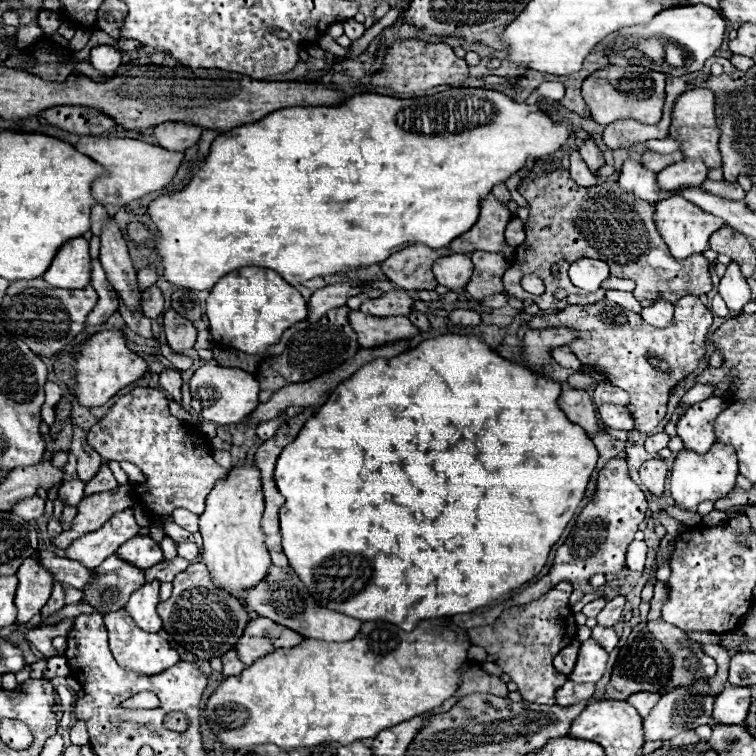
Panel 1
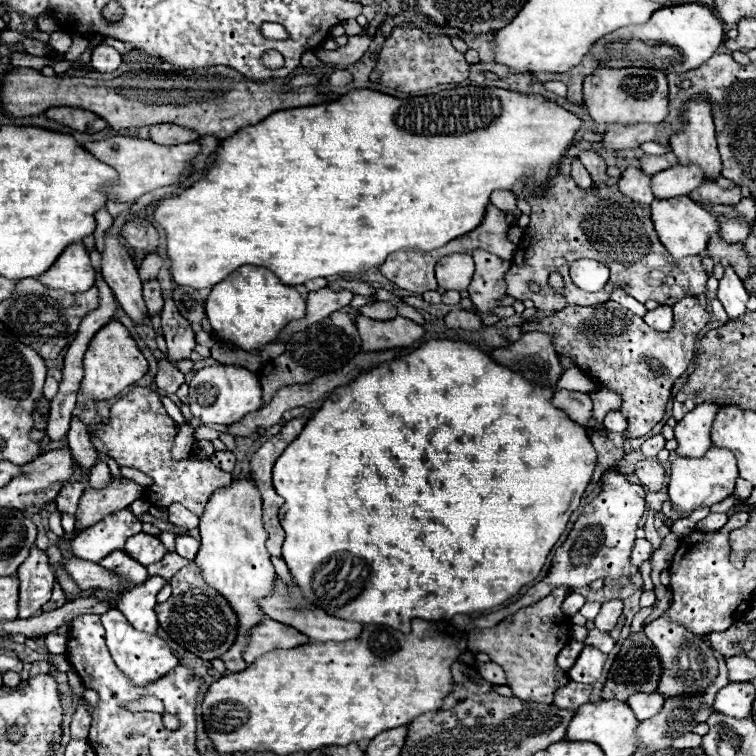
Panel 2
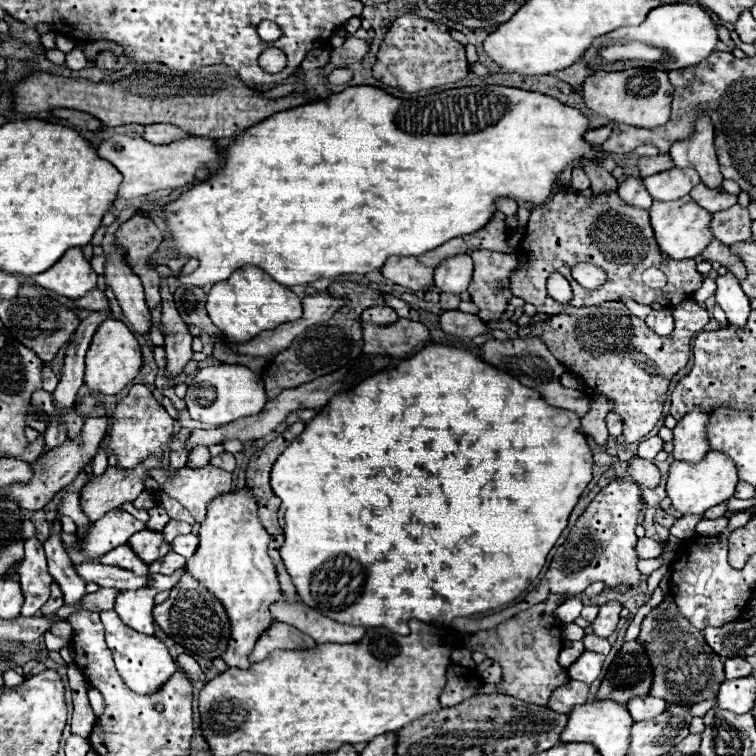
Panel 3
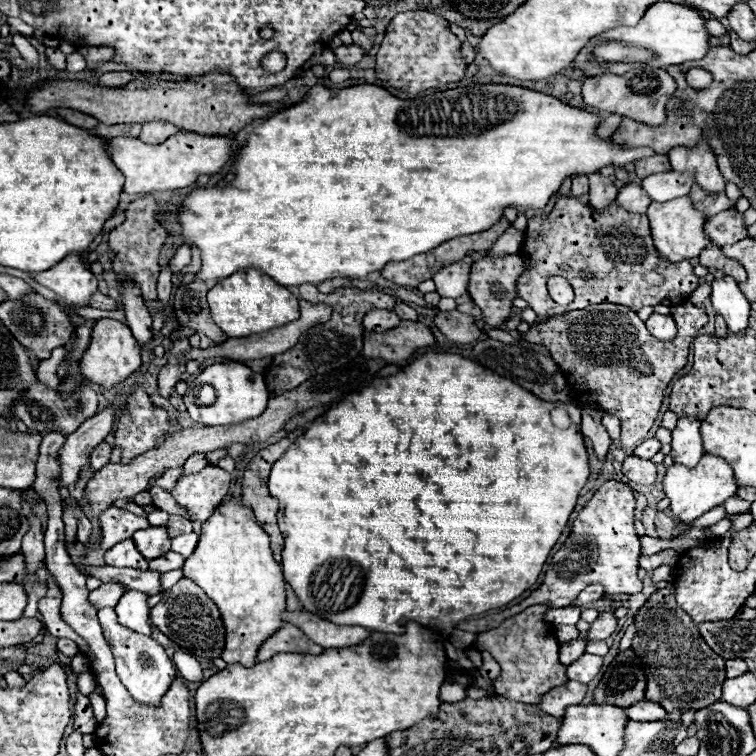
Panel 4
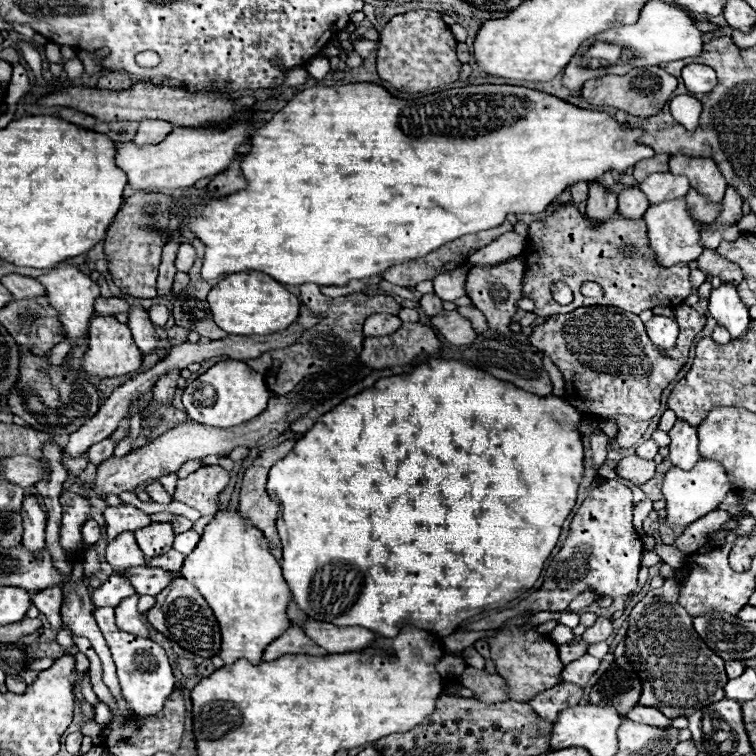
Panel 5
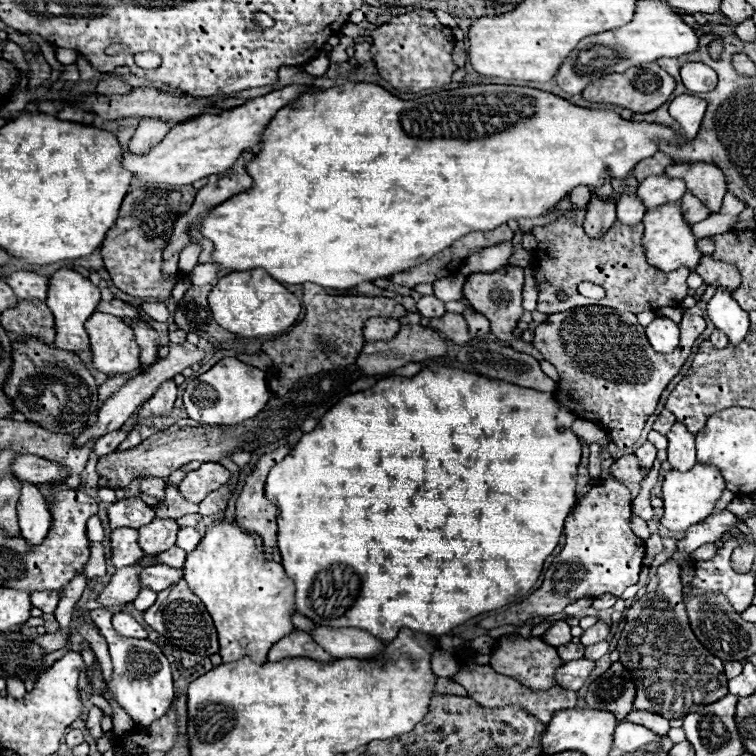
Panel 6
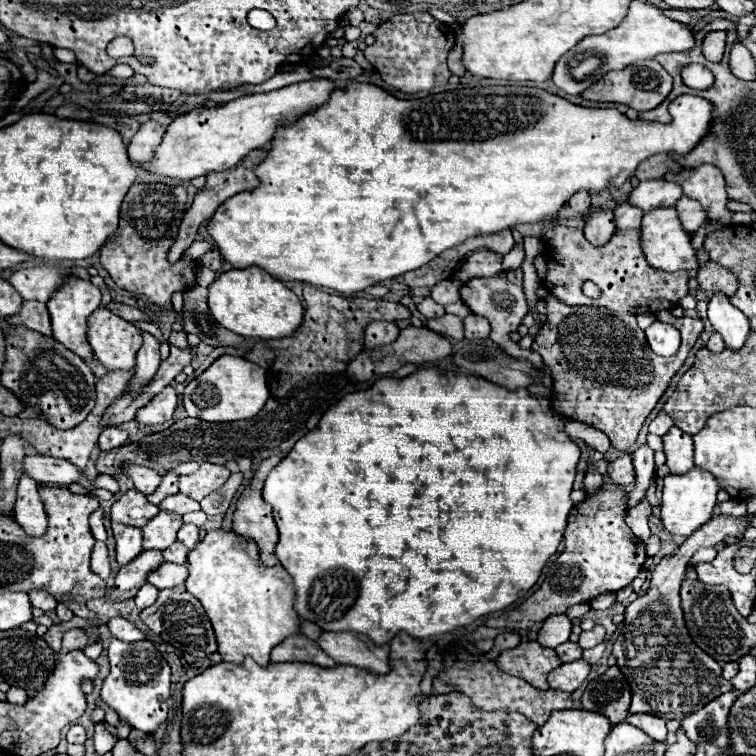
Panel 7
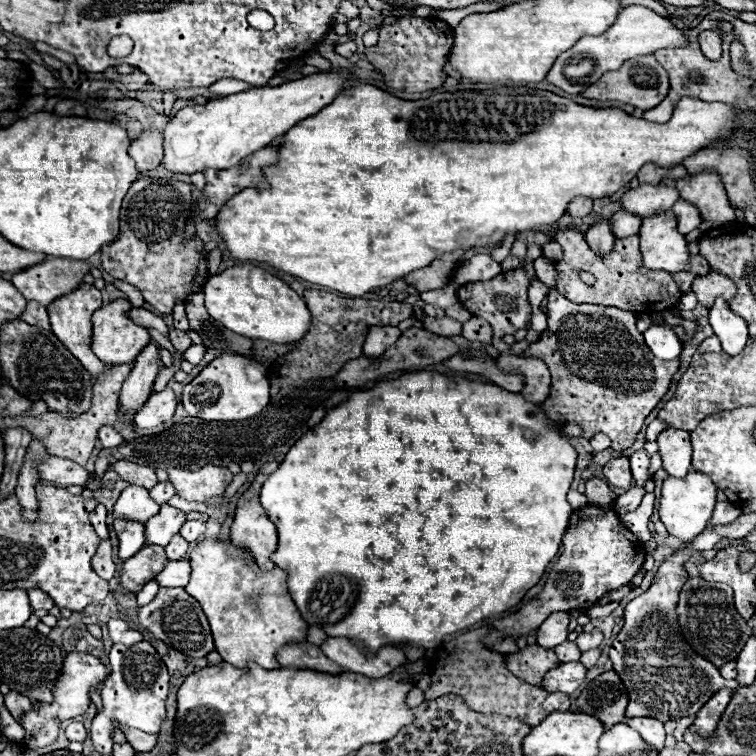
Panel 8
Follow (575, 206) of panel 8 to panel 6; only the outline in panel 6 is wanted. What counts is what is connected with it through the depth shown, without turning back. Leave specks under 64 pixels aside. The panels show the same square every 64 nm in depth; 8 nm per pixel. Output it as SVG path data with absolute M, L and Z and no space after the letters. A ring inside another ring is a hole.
M578 186L578 188L574 188L574 190L570 192L570 200L572 200L572 204L578 206L578 208L586 206L588 200L590 200L590 188L588 188L588 186Z

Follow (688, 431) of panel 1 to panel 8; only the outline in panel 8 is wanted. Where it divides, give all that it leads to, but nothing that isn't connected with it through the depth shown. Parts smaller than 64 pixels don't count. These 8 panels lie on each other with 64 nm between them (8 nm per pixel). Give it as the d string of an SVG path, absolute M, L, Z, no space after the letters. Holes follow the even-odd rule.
M668 428L658 436L658 452L662 456L662 466L670 476L682 478L692 468L692 446L690 434L684 430Z

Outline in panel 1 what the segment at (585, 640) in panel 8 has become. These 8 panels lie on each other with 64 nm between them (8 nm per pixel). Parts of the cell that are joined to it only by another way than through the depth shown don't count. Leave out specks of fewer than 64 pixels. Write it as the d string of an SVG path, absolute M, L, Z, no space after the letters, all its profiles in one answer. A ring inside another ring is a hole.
M624 596L612 598L612 600L606 604L606 608L596 616L598 624L600 624L600 626L614 626L616 622L620 622L624 604L626 604L626 598L624 598Z

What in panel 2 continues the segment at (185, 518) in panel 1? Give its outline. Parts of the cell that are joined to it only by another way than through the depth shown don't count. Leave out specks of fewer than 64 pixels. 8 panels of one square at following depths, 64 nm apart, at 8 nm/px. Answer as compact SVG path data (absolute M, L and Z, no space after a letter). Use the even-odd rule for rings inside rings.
M172 504L168 508L168 514L170 514L170 522L176 524L176 526L182 526L186 530L198 528L198 516L194 516L192 512L188 512L182 504Z

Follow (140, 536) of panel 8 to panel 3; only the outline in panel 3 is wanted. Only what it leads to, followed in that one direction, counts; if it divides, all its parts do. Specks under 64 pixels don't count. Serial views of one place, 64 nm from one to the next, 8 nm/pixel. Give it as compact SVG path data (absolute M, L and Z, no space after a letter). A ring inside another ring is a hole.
M126 544L122 548L114 548L114 552L106 554L100 558L102 564L106 566L118 566L118 568L124 568L124 570L130 570L134 572L136 576L146 576L148 574L148 566L142 564L142 560L138 560L130 548L126 548Z

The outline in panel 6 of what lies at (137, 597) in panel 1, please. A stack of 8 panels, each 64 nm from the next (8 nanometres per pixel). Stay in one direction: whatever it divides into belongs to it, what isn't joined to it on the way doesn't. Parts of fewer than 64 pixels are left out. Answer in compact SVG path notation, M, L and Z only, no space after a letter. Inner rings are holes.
M128 610L116 612L112 618L112 626L116 628L118 634L122 634L126 638L146 638L148 636L148 632L142 628L142 624L138 624Z

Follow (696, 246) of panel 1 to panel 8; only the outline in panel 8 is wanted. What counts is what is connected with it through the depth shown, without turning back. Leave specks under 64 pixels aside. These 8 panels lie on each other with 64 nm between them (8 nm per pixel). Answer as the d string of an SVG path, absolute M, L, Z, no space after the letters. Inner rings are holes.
M660 212L642 220L640 250L650 270L684 272L690 268L690 252L684 234L678 232L674 212Z

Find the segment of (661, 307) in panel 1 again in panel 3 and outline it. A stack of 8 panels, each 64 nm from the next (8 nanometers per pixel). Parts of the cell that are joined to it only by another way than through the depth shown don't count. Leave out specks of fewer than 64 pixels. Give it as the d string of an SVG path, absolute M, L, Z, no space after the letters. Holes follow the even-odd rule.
M668 308L666 310L652 310L646 316L646 324L650 330L654 330L660 336L670 336L670 332L674 330L674 318Z

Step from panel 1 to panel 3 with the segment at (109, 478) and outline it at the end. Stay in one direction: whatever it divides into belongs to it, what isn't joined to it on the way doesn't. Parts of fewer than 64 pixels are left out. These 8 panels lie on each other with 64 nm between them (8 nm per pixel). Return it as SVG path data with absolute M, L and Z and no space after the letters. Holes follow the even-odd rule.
M98 448L98 454L92 460L92 474L94 476L100 476L100 474L106 472L106 468L108 468L106 460L108 460L108 452L104 448Z

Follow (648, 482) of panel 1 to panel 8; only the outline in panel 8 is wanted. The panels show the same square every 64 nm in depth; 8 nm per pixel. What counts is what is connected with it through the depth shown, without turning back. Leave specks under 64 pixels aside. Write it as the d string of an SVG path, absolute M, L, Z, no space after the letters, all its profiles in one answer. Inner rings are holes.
M620 456L620 458L614 458L610 460L608 464L604 464L604 470L602 470L604 478L608 484L616 486L616 488L630 488L632 484L632 472L630 472L630 462L626 456Z

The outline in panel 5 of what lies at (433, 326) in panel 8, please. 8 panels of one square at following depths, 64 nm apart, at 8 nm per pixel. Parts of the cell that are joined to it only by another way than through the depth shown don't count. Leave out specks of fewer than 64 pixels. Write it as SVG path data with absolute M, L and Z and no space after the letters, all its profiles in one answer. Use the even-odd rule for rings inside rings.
M456 310L448 312L440 312L438 316L432 318L432 326L438 328L438 332L452 344L456 346L462 346L462 344L470 344L476 340L476 332L470 324L468 318L460 316Z

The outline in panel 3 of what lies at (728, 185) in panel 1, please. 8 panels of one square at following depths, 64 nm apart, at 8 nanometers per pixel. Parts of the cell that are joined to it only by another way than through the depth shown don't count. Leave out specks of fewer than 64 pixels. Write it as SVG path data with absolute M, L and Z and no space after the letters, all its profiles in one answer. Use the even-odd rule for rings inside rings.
M698 184L698 188L694 188L690 196L694 198L694 202L698 202L702 208L706 208L712 214L726 210L738 202L738 196L728 194L722 188L706 188L704 184Z

